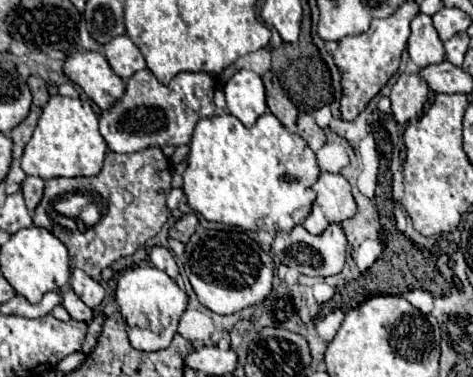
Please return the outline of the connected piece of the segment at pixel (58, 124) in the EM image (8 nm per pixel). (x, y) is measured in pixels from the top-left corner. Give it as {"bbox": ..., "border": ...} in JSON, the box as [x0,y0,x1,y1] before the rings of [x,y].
{"bbox":[22,95,106,179],"border":[[[54,95],[46,103],[36,131],[22,155],[22,171],[40,179],[52,177],[92,177],[100,173],[106,155],[106,143],[98,131],[98,115],[82,99]]]}

